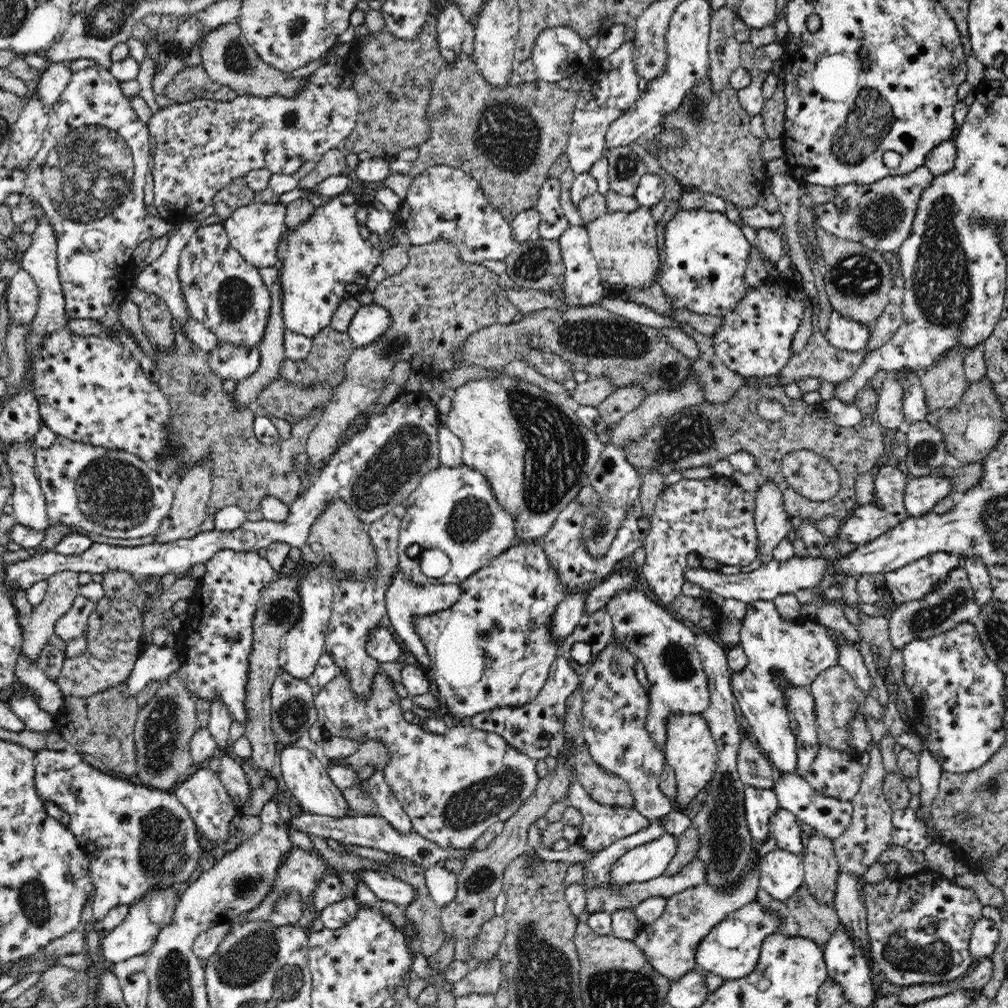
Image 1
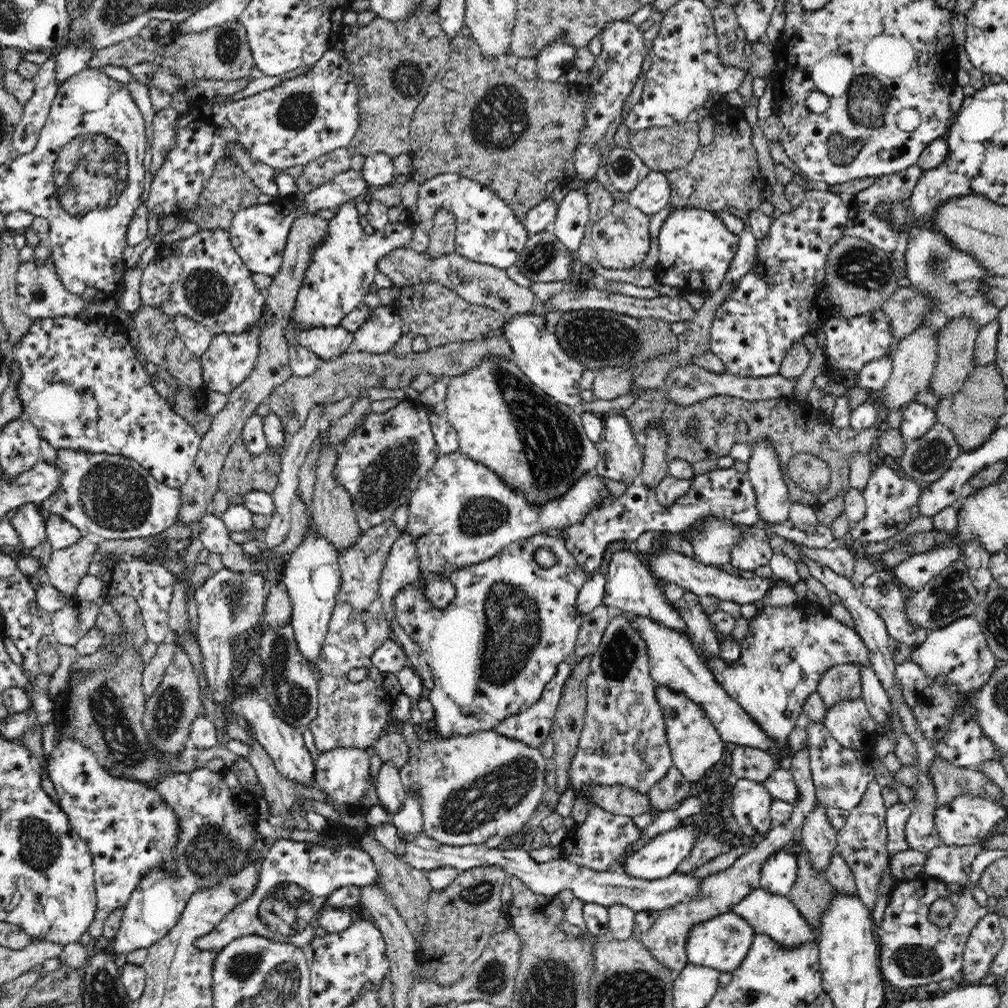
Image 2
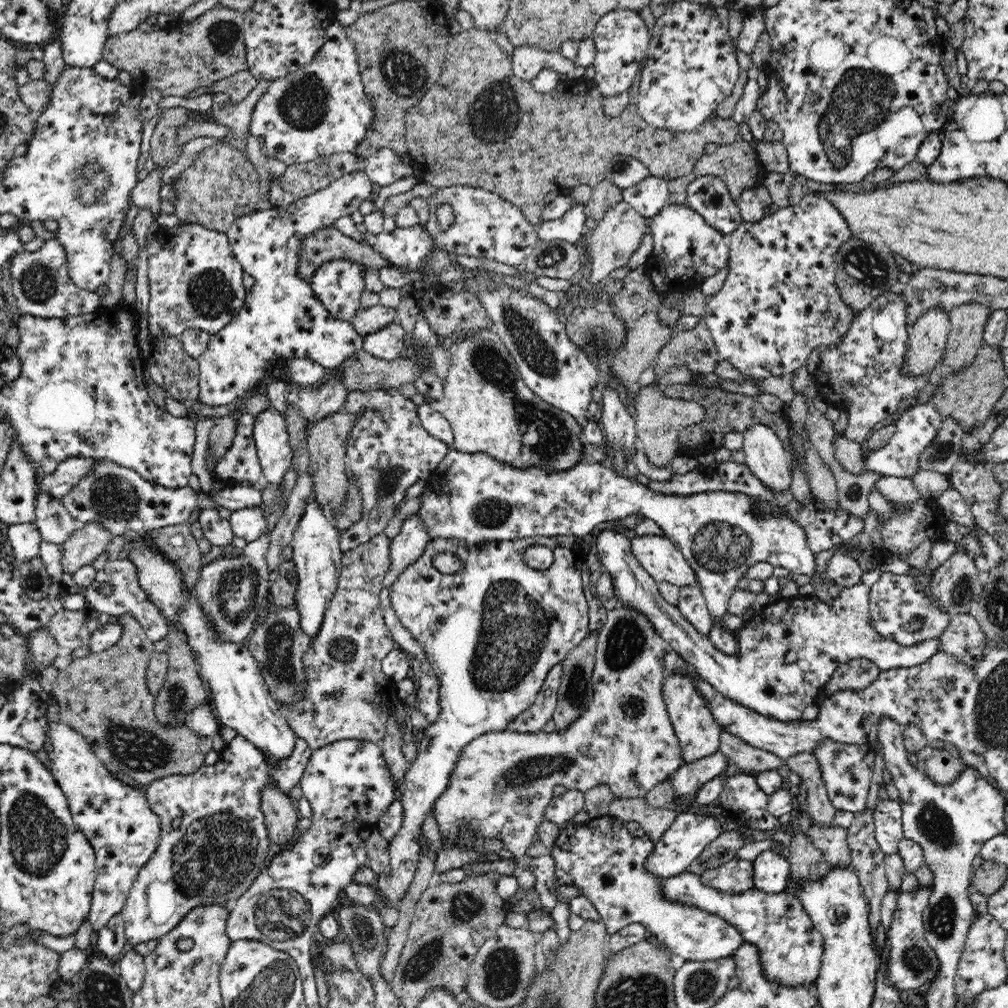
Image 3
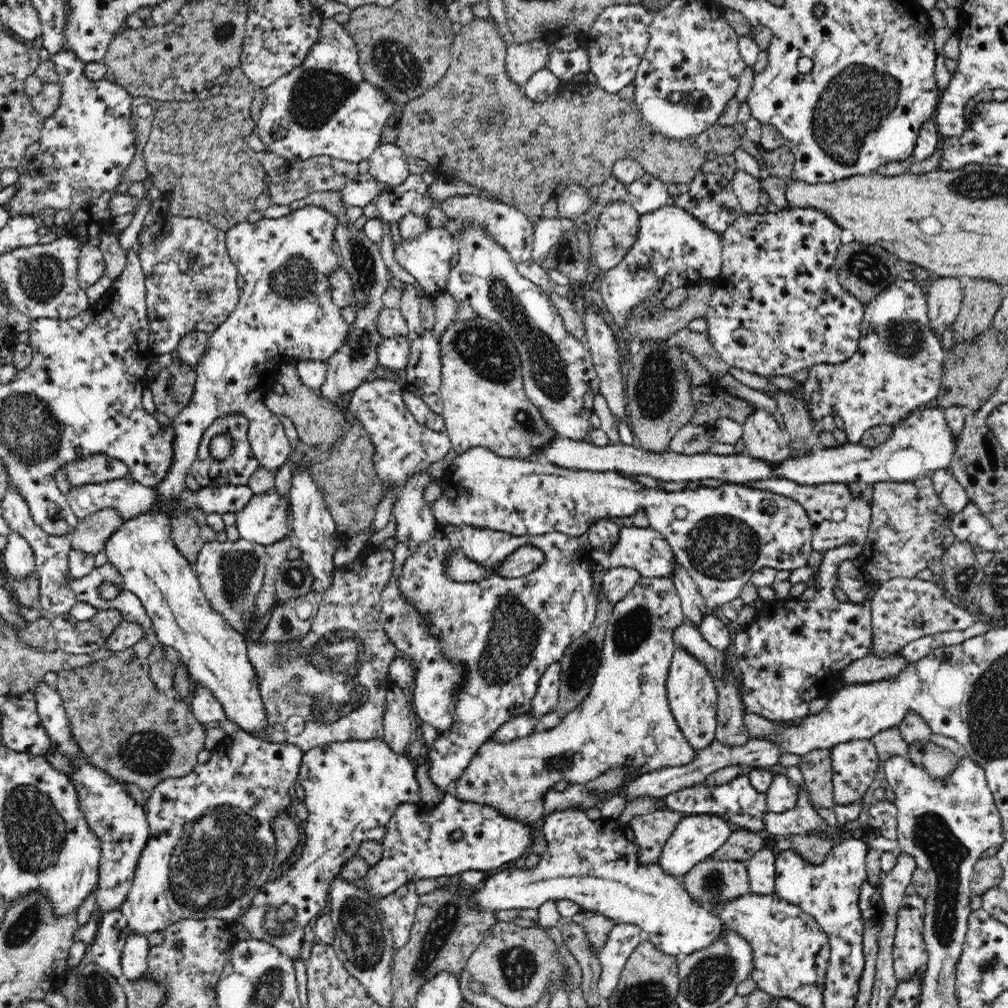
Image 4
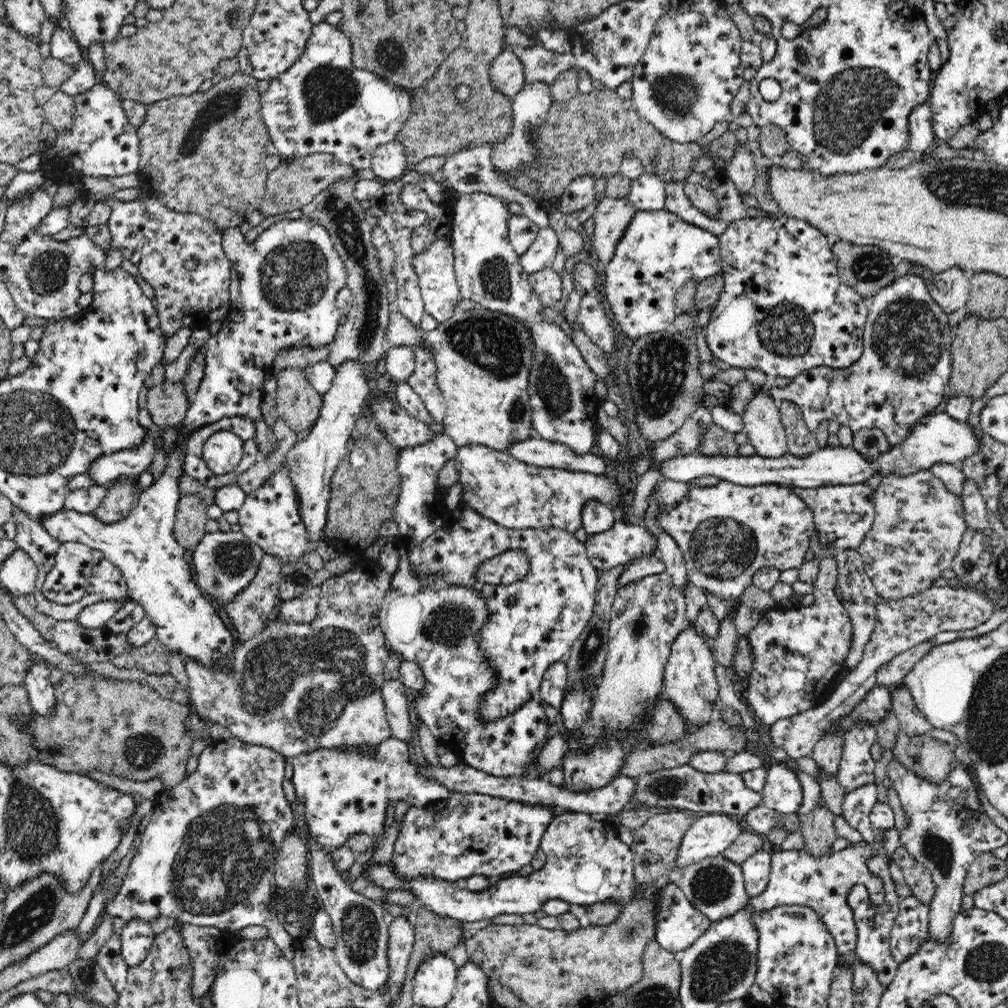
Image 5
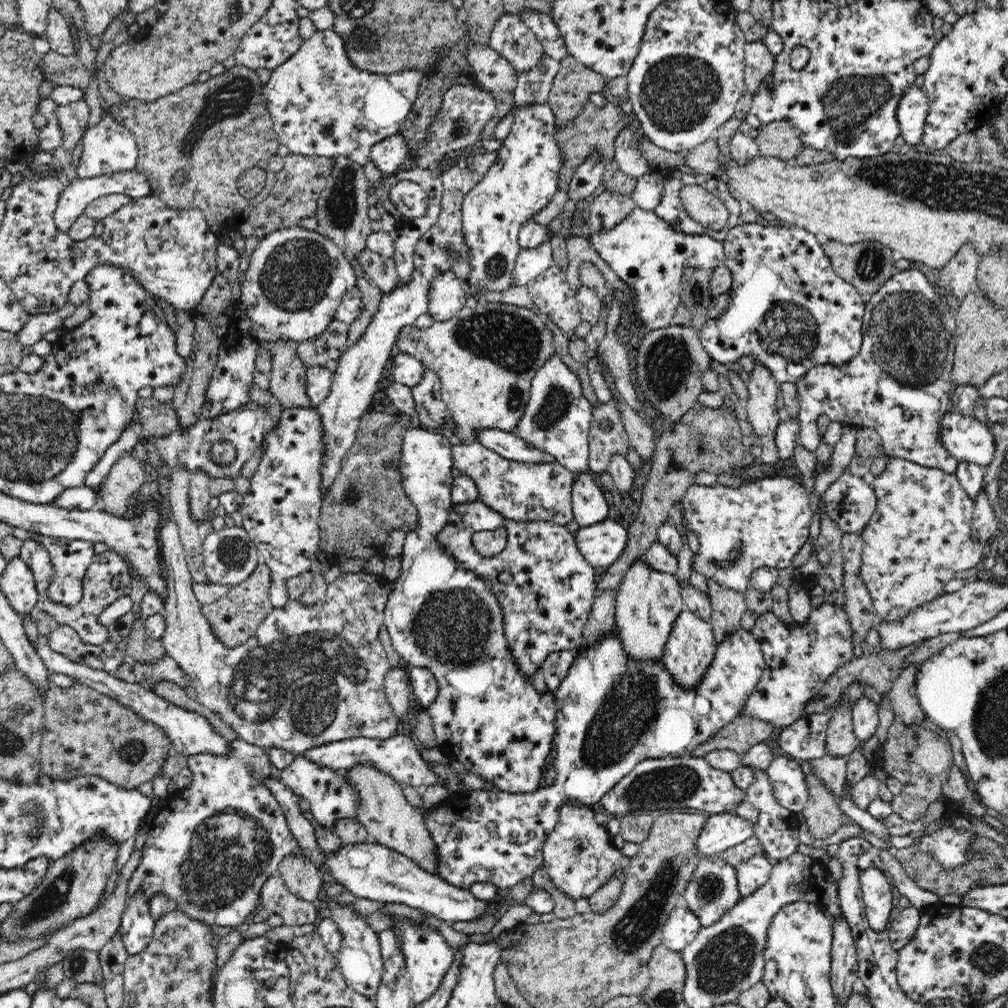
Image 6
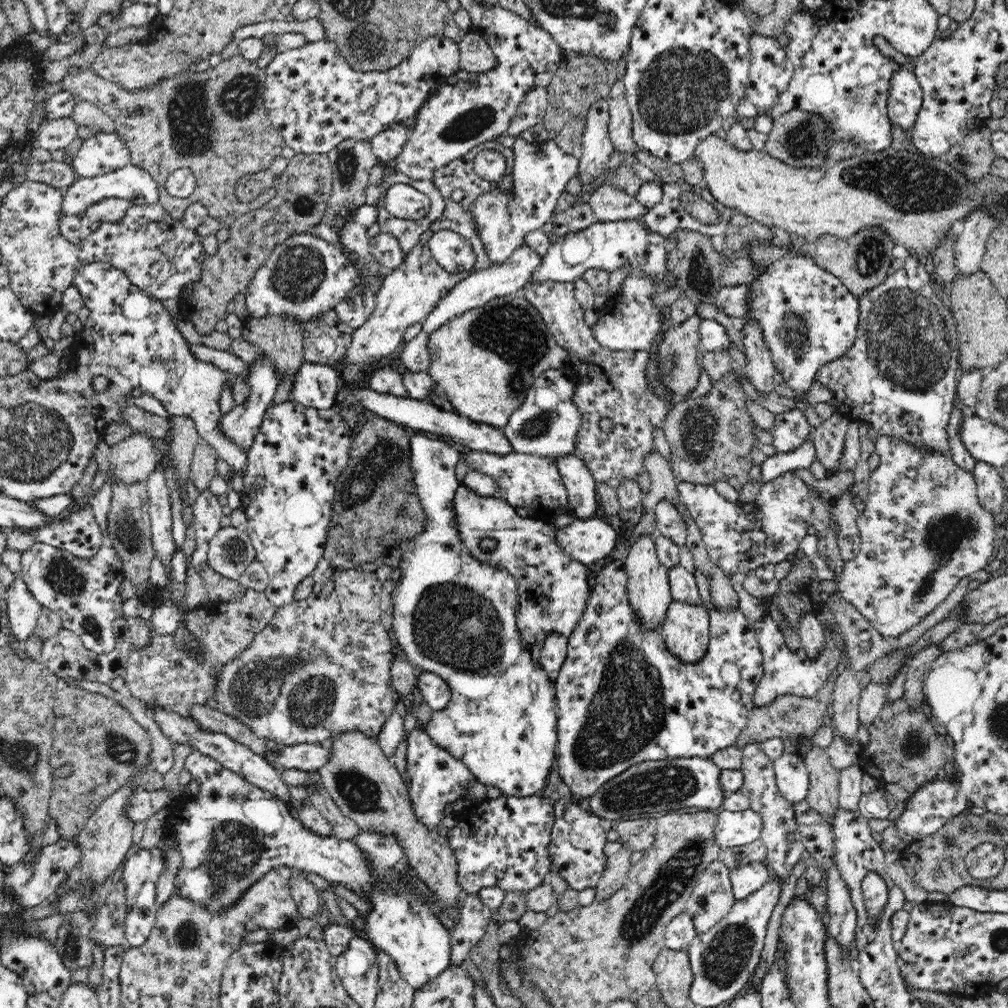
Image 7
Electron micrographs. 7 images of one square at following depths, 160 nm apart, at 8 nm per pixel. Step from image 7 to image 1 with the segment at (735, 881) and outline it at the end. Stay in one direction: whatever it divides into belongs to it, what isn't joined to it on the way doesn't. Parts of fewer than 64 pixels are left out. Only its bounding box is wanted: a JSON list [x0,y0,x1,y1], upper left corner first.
[759,849,805,901]

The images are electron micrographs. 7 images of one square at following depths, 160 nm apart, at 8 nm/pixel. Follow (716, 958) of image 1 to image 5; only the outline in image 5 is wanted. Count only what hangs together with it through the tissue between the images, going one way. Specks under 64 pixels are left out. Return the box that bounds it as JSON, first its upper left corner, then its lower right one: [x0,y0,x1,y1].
[362,812,711,954]

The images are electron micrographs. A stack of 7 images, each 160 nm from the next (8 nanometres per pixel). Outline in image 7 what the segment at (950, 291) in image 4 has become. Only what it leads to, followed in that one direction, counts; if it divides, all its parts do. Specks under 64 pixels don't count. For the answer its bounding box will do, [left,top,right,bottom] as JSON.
[954,210,1000,274]

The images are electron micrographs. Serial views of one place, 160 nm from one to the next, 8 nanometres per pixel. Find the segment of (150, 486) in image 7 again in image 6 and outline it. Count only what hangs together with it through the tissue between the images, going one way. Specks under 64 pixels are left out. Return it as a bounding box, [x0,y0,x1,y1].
[156,490,399,756]

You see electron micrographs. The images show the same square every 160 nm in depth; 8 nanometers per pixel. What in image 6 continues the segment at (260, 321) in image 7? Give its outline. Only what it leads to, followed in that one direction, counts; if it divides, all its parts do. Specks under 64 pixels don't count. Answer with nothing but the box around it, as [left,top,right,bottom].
[268,339,311,407]

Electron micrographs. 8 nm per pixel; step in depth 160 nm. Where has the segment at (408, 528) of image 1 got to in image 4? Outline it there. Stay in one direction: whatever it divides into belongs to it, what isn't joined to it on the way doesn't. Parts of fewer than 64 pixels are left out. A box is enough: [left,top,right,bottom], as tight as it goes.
[431,446,813,609]

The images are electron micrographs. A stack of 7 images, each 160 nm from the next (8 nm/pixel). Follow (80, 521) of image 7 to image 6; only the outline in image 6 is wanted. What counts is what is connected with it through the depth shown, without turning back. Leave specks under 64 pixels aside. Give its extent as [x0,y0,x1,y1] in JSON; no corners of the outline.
[12,527,95,605]

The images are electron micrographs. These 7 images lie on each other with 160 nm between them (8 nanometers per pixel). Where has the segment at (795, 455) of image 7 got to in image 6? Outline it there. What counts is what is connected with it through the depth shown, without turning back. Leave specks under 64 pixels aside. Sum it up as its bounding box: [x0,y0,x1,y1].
[796,265,959,474]

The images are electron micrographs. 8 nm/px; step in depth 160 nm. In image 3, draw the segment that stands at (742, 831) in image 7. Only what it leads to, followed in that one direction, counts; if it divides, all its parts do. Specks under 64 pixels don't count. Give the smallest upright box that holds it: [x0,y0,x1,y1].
[645,813,725,880]

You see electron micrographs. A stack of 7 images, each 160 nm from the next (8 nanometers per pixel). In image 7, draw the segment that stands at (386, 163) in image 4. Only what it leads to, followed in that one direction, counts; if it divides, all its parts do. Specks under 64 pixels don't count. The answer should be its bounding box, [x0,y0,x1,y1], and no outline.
[369,120,411,165]

